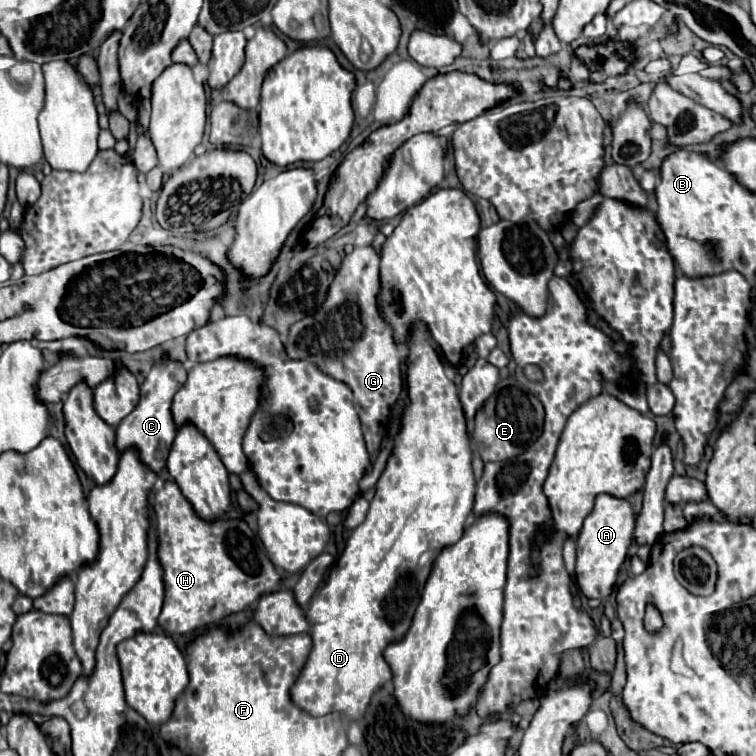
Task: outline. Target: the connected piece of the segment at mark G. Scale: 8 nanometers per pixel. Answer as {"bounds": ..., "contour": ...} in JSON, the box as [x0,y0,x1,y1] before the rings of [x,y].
{"bounds":[284,248,402,454],"contour":[[[354,248],[350,254],[344,256],[340,268],[336,270],[336,276],[328,288],[328,296],[314,316],[304,316],[304,320],[298,320],[290,326],[288,342],[284,344],[286,356],[292,360],[312,360],[320,372],[332,376],[334,380],[340,380],[348,384],[354,392],[354,404],[360,410],[360,422],[362,432],[366,438],[366,446],[370,454],[378,454],[382,438],[386,434],[386,420],[390,408],[396,404],[400,392],[402,392],[402,352],[400,346],[394,342],[392,328],[380,320],[380,310],[376,308],[376,296],[380,294],[380,256],[370,248]]]}

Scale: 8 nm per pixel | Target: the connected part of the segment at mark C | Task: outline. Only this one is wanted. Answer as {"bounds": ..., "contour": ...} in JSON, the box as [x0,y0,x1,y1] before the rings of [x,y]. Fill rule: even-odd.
{"bounds":[116,356,186,474],"contour":[[[164,356],[146,374],[138,406],[116,428],[116,446],[118,446],[118,450],[124,452],[124,450],[128,450],[132,446],[138,448],[140,460],[144,464],[148,464],[156,474],[160,474],[164,470],[166,458],[170,454],[170,448],[172,448],[172,442],[174,442],[174,436],[176,436],[176,424],[172,420],[170,408],[172,408],[174,394],[180,390],[184,380],[186,380],[186,370],[182,368],[182,362],[170,360],[168,356]]]}

